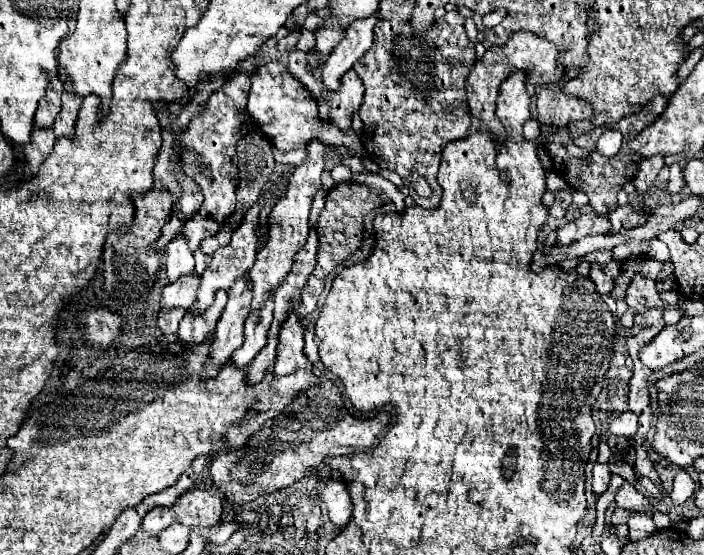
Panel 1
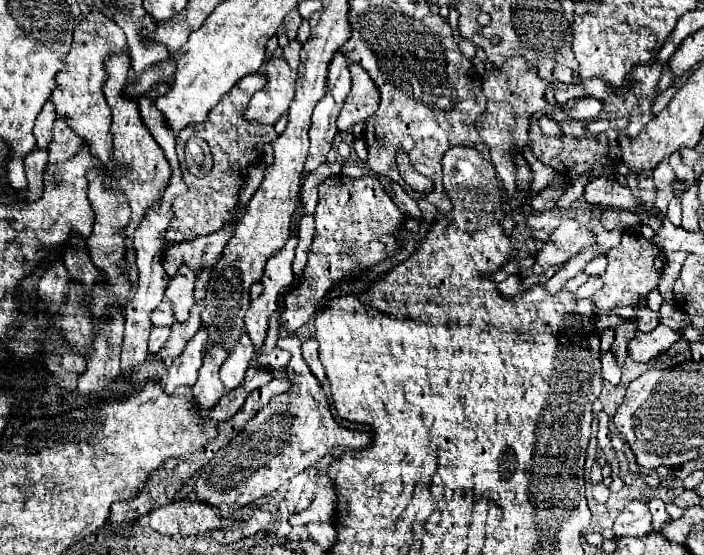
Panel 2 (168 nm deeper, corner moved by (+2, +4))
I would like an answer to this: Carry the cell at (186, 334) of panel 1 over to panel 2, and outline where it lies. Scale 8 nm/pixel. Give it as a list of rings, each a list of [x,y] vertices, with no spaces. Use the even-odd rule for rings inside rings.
[[[202,326],[190,338],[190,342],[186,342],[186,348],[178,356],[178,360],[172,360],[172,364],[168,366],[168,378],[164,382],[168,394],[172,394],[178,386],[194,386],[206,346],[208,346],[208,328]]]

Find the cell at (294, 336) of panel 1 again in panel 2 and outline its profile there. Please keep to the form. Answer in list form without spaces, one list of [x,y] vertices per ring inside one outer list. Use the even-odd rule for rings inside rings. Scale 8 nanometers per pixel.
[[[282,336],[276,344],[290,352],[290,362],[284,372],[292,388],[274,396],[230,444],[214,454],[196,480],[196,496],[212,508],[218,508],[220,520],[260,520],[260,514],[286,518],[298,510],[322,508],[326,510],[328,522],[330,512],[334,512],[332,470],[370,464],[372,460],[364,454],[372,438],[368,432],[348,430],[334,420],[322,384],[300,354],[302,342],[298,336]]]

